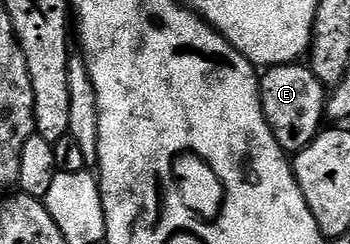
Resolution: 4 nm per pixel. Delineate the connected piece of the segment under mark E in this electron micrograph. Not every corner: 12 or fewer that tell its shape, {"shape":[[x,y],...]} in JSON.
{"shape":[[305,63],[267,67],[258,89],[287,154],[323,131],[327,85]]}

